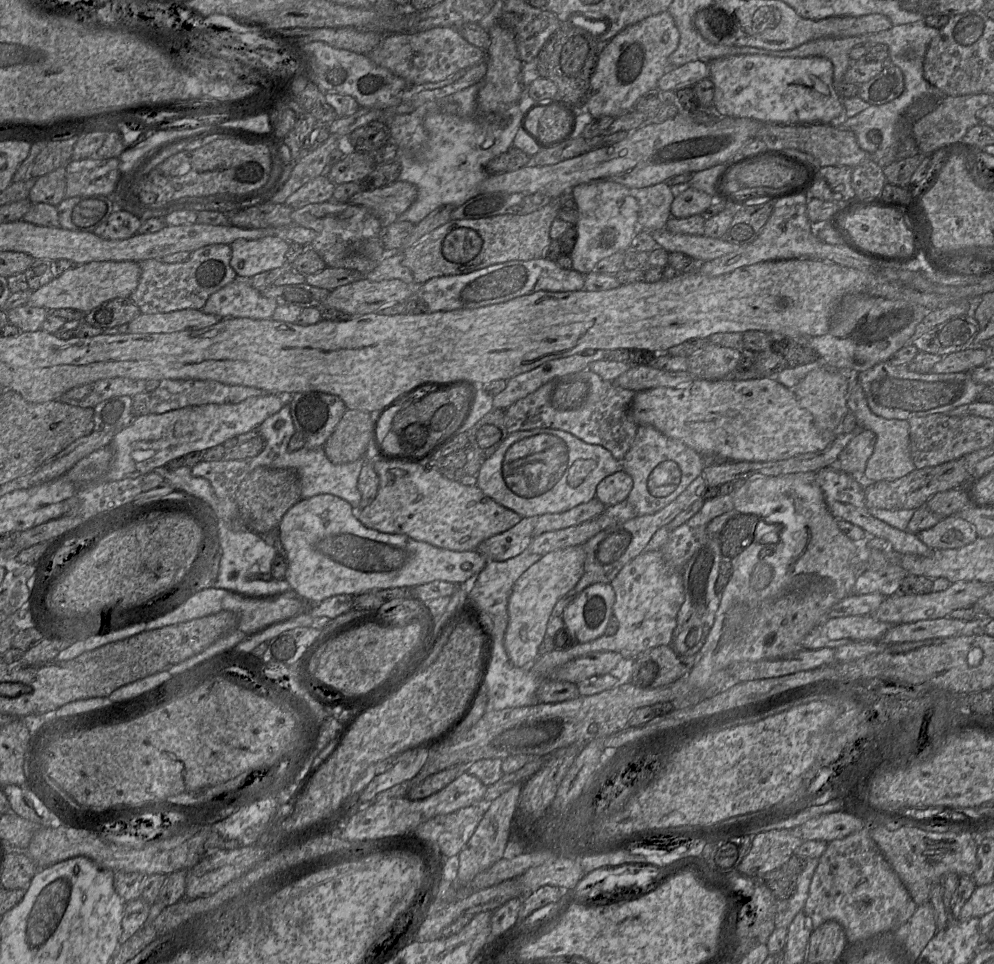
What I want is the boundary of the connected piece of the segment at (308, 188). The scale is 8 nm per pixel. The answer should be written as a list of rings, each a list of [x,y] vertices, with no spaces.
[[[320,175],[292,193],[285,201],[291,209],[299,209],[308,204],[326,202],[333,199],[336,184],[327,175]]]

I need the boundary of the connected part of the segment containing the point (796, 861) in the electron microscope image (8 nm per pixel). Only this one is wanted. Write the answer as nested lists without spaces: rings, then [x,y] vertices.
[[[793,854],[780,868],[762,877],[777,900],[788,900],[794,894],[797,879],[806,865],[806,860]]]

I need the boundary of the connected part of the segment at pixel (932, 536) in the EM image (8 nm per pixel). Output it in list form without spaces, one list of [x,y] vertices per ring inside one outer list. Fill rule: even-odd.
[[[960,515],[942,518],[936,525],[917,533],[918,538],[931,549],[954,549],[975,541],[977,531]]]

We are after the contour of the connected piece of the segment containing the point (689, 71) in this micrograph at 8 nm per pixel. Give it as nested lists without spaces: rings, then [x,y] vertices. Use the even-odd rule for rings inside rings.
[[[692,61],[666,72],[658,81],[660,91],[679,91],[692,88],[704,78],[710,77],[709,62]]]

